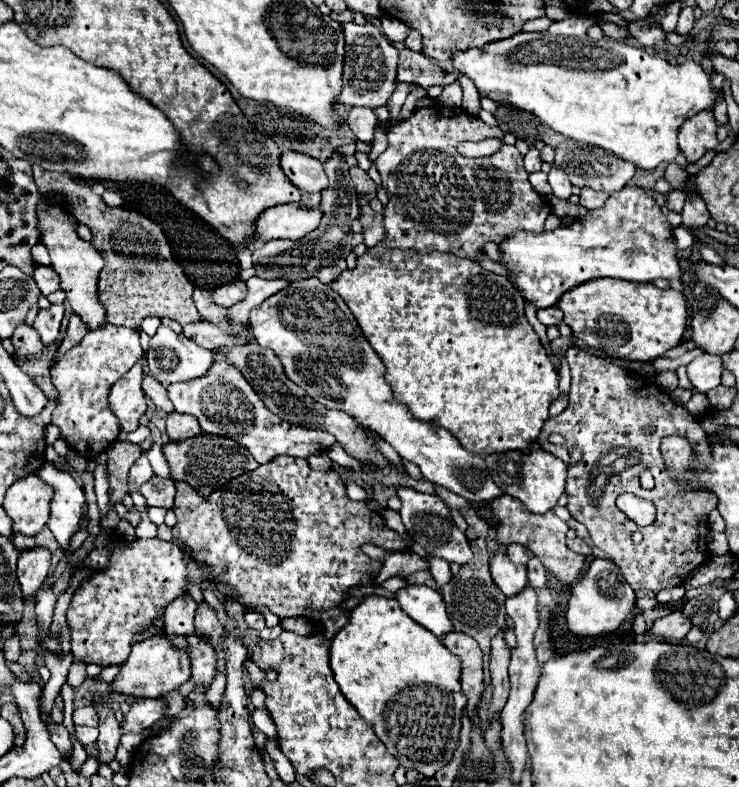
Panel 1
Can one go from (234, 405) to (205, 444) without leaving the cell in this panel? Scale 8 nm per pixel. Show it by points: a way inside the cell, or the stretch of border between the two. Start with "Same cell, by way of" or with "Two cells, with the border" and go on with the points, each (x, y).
Two cells, with the border (203, 433), (223, 435), (224, 437), (237, 439), (240, 445), (243, 445), (245, 450), (248, 450), (249, 454), (252, 454), (252, 457), (259, 464)

